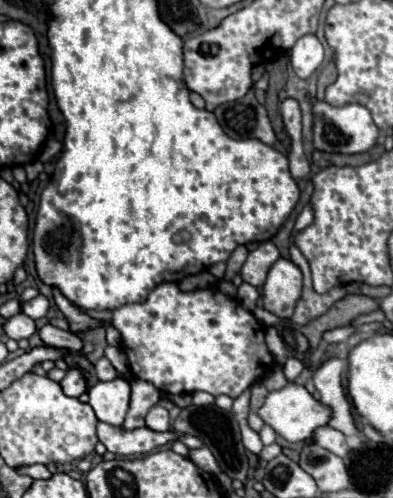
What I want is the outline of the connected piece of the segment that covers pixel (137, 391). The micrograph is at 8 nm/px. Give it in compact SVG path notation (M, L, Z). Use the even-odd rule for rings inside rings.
M134 380L132 382L132 396L130 396L130 410L122 424L122 430L136 430L144 426L144 418L148 410L160 402L160 390L154 388L150 382Z

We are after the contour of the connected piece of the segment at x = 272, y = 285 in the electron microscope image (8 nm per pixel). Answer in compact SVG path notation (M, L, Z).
M280 258L268 272L268 280L262 288L264 308L282 320L292 318L296 302L302 294L302 272L292 260Z

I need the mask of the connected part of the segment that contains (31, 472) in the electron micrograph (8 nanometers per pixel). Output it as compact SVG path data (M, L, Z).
M34 464L34 466L26 466L26 468L18 468L20 474L28 474L28 476L34 476L34 478L40 478L40 480L48 480L52 478L52 474L48 472L46 466L42 464Z

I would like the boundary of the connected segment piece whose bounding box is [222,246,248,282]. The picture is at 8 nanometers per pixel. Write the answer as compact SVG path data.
M238 246L238 248L232 252L232 256L228 258L228 268L226 268L226 274L224 274L222 280L232 282L232 278L234 278L236 274L240 274L240 266L244 264L244 258L246 258L246 256L248 256L246 248L244 248L244 246Z

